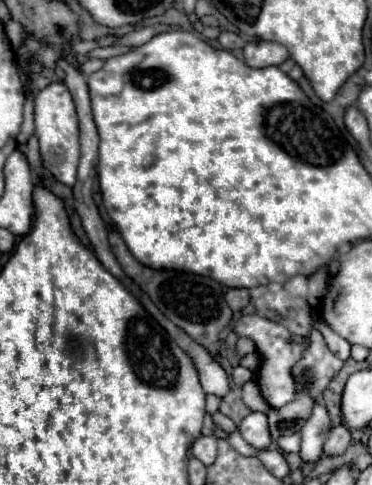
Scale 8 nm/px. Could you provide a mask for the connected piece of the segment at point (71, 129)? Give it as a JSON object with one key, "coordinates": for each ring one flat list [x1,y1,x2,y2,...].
{"coordinates":[[52,82,44,90,36,94,36,136,40,142,40,156,42,164,58,178,58,182,66,186,74,186,76,172,78,172,78,118,74,110,74,100,68,88,62,82]]}

